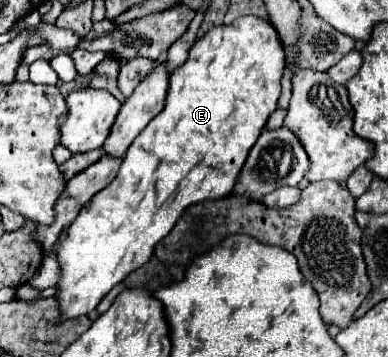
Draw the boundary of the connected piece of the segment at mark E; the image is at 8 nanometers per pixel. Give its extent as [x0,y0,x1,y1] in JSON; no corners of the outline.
[55,16,285,320]

